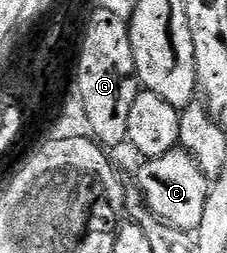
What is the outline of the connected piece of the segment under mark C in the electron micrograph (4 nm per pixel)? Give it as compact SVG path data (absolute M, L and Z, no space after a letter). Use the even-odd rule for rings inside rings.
M175 148L164 156L151 158L141 163L142 171L138 174L137 189L142 192L142 201L161 222L183 232L197 231L204 215L205 202L211 190L211 179L204 176L200 164L187 150Z

